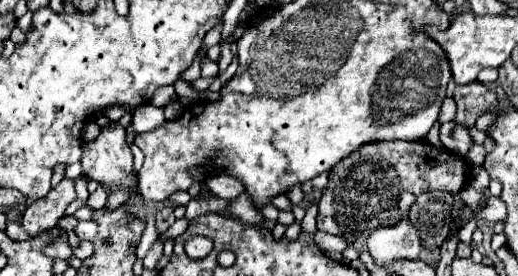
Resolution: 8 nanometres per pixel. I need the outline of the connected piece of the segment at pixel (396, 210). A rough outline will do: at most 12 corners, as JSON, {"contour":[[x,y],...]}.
{"contour":[[427,140],[369,142],[329,172],[317,230],[349,238],[453,194],[471,164]]}

